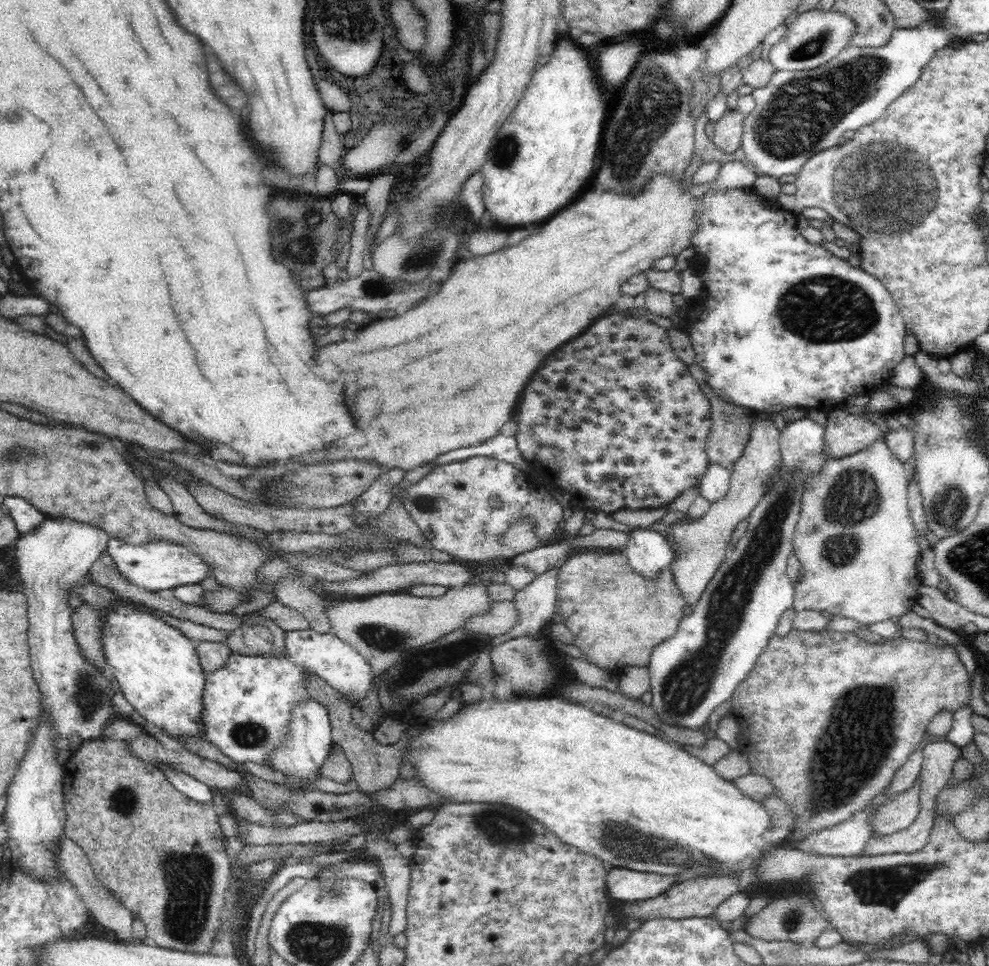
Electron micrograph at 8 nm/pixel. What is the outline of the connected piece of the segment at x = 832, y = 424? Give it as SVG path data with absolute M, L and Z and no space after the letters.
M846 408L831 409L827 412L826 421L824 451L830 459L861 452L886 436L872 420Z

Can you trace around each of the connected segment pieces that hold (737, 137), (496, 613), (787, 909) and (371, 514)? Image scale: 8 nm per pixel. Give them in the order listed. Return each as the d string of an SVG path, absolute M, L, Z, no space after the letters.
M727 108L722 117L715 123L712 142L725 153L736 152L741 144L743 126L746 118L736 110Z
M493 601L491 609L485 615L472 617L465 629L497 639L510 632L517 622L518 613L514 601Z
M804 891L772 899L758 914L748 920L744 932L751 938L758 938L765 942L794 942L811 945L825 930L829 929L831 929L830 922L816 908L811 895Z
M399 468L387 470L355 500L356 510L358 510L356 526L364 525L368 520L374 520L387 510L395 498L392 489L401 485L406 474L408 471Z

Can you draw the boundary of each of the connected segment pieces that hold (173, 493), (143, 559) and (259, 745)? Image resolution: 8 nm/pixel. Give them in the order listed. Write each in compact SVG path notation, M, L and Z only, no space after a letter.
M162 473L157 474L158 486L164 491L170 502L176 517L181 524L190 528L208 529L226 534L239 534L250 540L264 540L266 533L254 532L246 526L229 526L220 520L213 520L204 513L204 510L196 503L196 500L176 480Z
M111 537L107 552L113 557L117 571L129 581L129 584L152 593L186 584L197 584L212 570L196 553L174 541L152 541L145 545L133 545L121 538Z
M309 628L301 631L286 631L284 650L280 656L246 656L232 653L223 668L205 673L205 677L200 728L203 728L208 741L215 744L227 757L230 757L230 760L240 764L246 762L267 764L271 753L279 748L284 734L288 732L292 705L300 699L309 697L305 685L306 679L322 679L326 682L326 686L332 687L334 691L346 697L352 697L353 706L362 702L378 684L370 664L357 650L334 634L318 636Z

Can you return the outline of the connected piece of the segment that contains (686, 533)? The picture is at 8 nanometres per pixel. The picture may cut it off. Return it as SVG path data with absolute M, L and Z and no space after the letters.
M754 418L743 456L730 468L730 485L726 496L718 500L718 503L712 503L710 510L698 520L690 519L670 526L654 523L651 526L657 533L666 532L675 539L676 550L670 569L686 604L694 606L703 596L707 585L725 559L726 545L730 542L732 532L738 523L748 519L754 507L768 492L770 480L777 474L781 464L779 434L778 427L769 418Z

